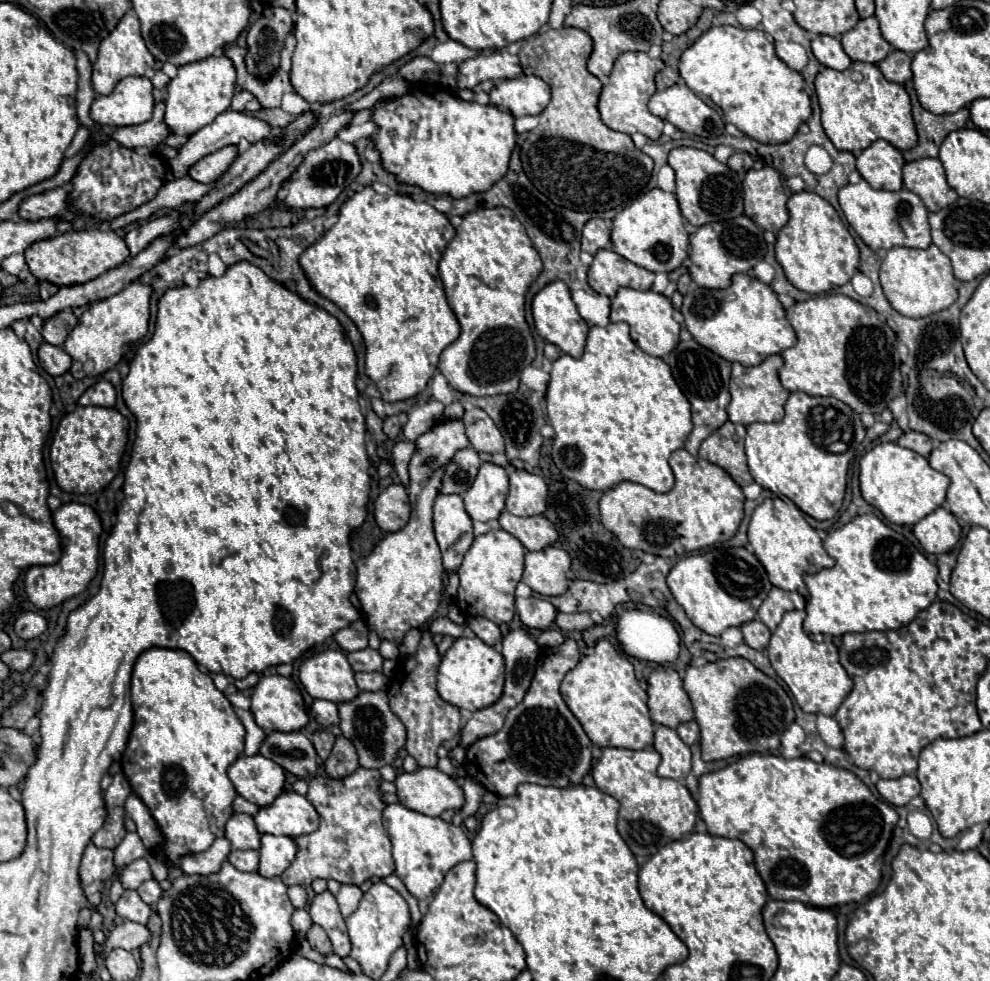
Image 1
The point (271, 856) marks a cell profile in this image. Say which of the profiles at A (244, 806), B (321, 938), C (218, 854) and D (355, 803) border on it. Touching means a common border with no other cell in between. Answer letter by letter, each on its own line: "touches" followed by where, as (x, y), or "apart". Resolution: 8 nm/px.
A: apart
B: apart
C: apart
D: touches (293, 859)

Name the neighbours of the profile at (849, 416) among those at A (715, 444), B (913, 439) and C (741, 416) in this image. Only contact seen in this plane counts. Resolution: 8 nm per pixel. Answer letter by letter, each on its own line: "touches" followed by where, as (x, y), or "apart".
A: touches (746, 455)
B: apart
C: touches (772, 422)

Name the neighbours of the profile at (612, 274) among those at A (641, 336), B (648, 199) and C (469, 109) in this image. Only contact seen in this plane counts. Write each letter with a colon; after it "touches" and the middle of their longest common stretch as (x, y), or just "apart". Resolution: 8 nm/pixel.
A: touches (630, 288)
B: touches (632, 262)
C: apart

